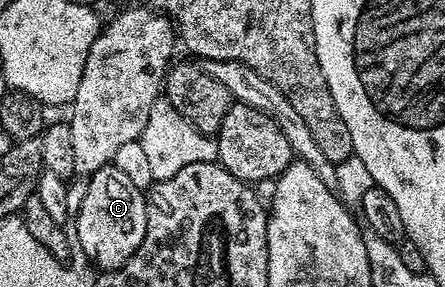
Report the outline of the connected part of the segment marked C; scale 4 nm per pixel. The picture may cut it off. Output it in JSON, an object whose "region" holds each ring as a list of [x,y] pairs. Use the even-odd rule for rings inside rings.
{"region":[[[108,166],[90,173],[87,184],[87,193],[83,196],[83,201],[79,204],[79,213],[74,213],[73,224],[75,220],[74,239],[77,241],[77,248],[84,252],[93,263],[96,269],[110,270],[112,268],[120,268],[122,264],[133,255],[141,246],[141,242],[145,238],[145,230],[147,229],[147,198],[144,189],[133,186],[133,182],[129,182],[126,174],[121,174],[121,170],[117,170],[114,166]]]}

